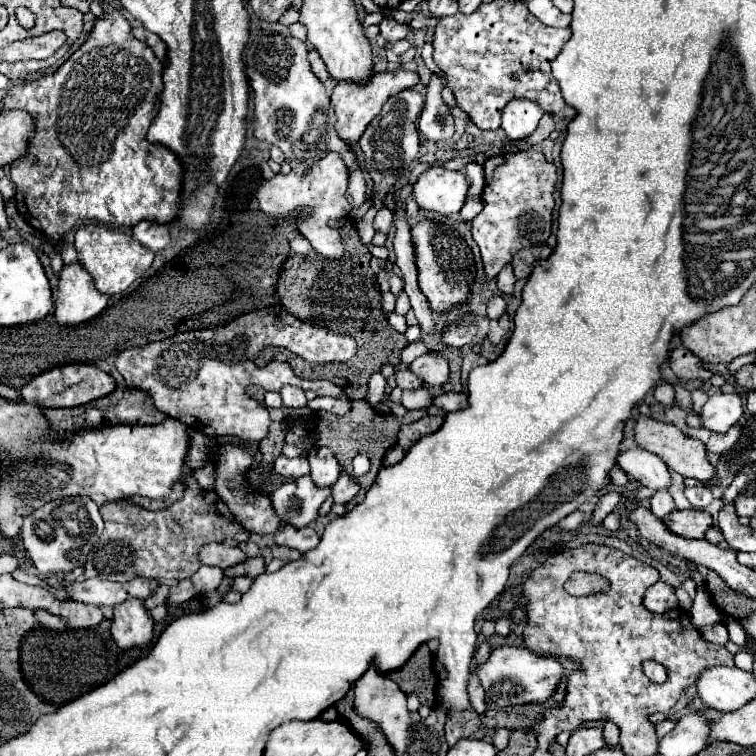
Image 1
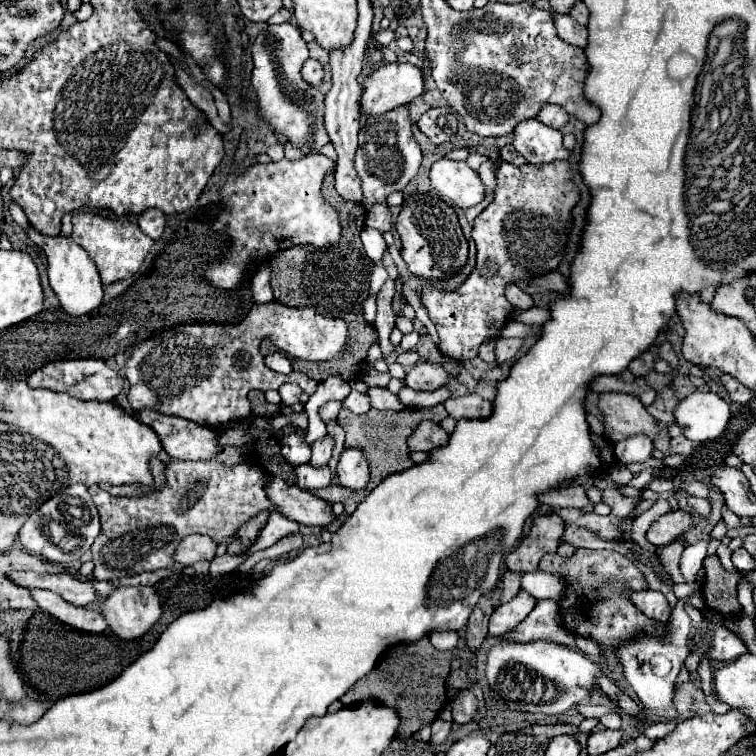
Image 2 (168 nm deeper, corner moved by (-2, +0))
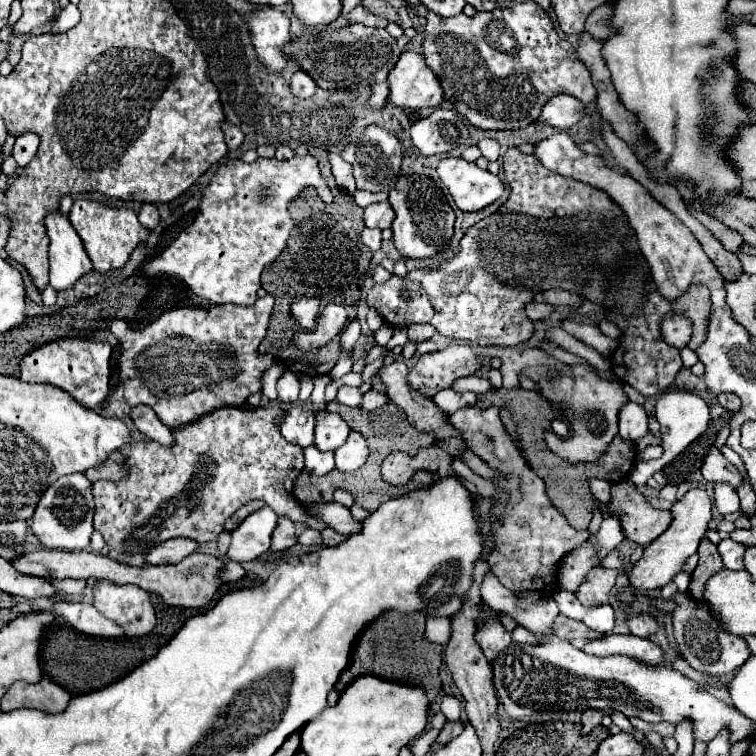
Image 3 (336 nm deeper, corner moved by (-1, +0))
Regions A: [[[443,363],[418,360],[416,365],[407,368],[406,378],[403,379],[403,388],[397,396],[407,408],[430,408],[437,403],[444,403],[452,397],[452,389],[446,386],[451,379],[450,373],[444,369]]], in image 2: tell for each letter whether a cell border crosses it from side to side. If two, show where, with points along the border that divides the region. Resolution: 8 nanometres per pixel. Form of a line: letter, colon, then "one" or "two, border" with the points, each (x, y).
A: two, border (404, 385), (415, 390), (434, 390), (442, 385), (445, 386)

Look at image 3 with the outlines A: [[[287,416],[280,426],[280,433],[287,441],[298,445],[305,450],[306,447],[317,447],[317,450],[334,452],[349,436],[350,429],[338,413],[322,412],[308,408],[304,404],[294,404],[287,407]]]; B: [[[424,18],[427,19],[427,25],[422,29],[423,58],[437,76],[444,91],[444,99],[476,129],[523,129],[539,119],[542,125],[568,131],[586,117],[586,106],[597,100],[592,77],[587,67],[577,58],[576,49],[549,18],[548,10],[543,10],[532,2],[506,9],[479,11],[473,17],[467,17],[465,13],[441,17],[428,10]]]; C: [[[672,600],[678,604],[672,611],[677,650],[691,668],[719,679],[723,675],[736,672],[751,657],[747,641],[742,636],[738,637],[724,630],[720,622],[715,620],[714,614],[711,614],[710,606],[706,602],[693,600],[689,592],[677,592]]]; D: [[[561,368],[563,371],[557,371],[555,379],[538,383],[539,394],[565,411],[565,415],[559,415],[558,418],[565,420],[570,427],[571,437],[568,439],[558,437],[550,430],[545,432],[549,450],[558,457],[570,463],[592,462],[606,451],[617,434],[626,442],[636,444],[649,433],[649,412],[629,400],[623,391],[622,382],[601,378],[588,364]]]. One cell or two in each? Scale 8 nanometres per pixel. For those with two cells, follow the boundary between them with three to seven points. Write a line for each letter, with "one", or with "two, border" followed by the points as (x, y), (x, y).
A: two, border (315, 410), (313, 427), (314, 445)
B: two, border (585, 106), (574, 96), (563, 93), (555, 94), (542, 107), (538, 118)
C: one
D: two, border (629, 400), (619, 411), (618, 433)

